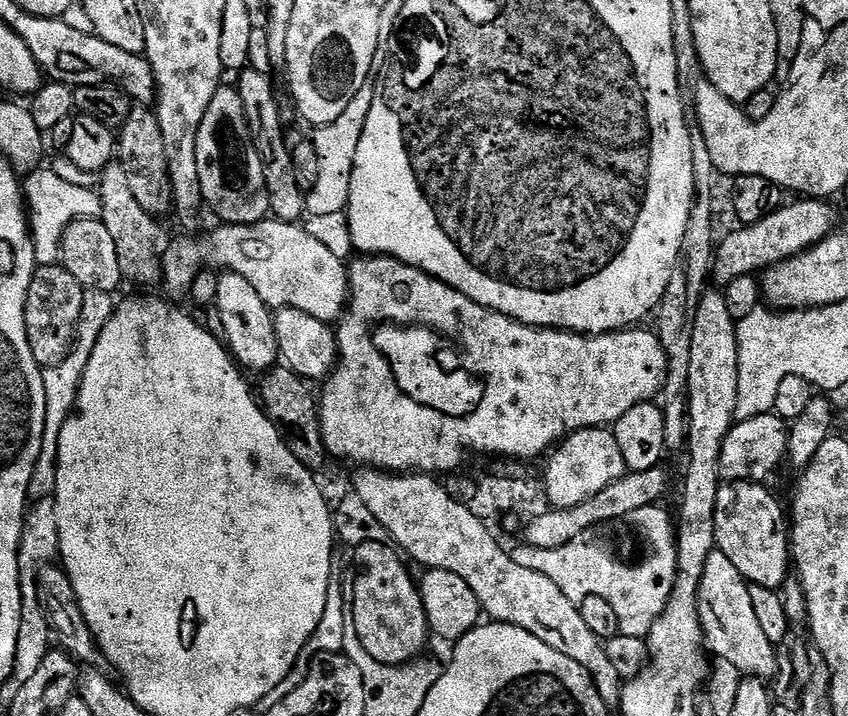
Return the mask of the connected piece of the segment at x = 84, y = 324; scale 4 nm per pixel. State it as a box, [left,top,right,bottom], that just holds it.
[28,289,115,502]

